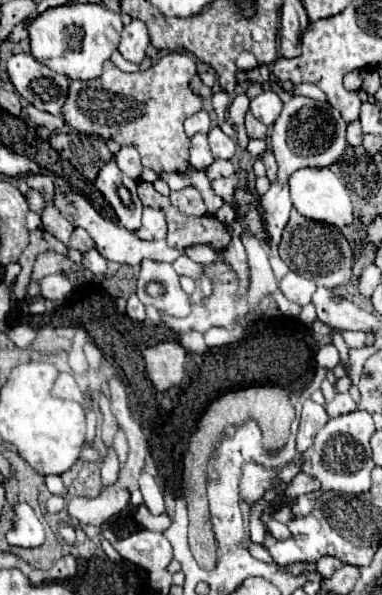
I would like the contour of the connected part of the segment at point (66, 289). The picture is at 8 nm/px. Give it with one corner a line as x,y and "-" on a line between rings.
48,275
40,279
40,293
44,299
64,301
72,293
72,287
64,275

